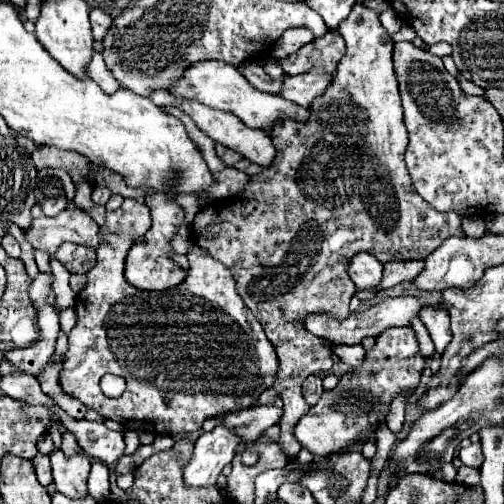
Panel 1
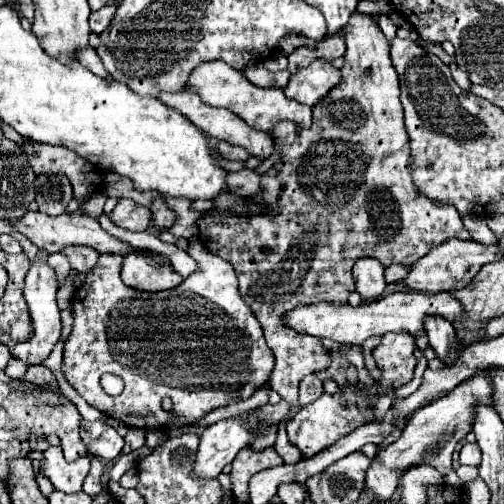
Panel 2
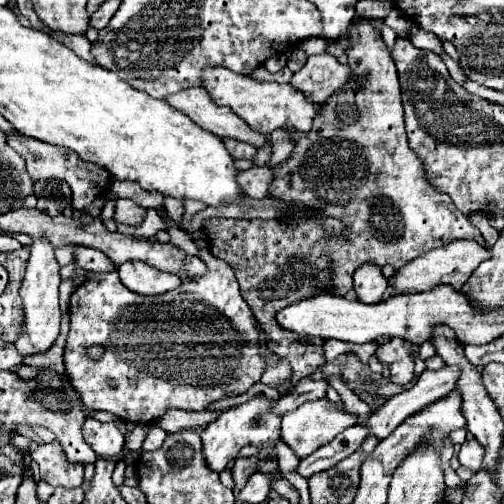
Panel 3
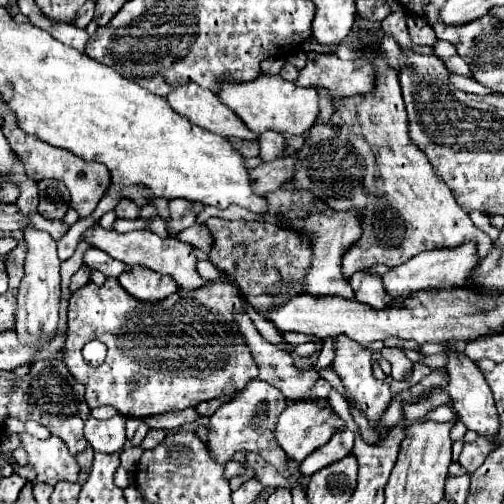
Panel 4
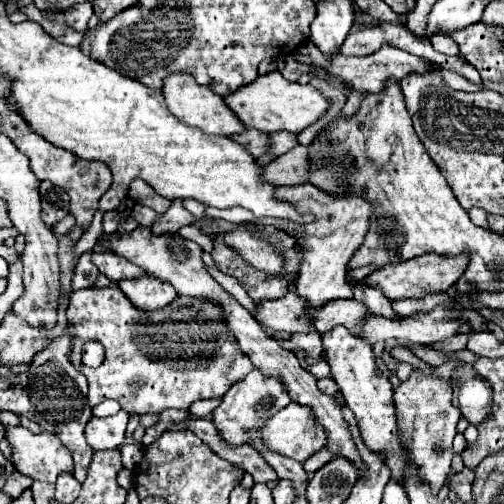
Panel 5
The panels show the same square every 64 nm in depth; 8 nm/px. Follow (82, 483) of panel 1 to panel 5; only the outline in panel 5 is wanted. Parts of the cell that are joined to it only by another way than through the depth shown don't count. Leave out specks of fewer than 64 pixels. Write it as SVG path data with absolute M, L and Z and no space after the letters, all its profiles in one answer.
M6 426L6 436L4 436L12 448L12 462L16 466L16 470L32 476L34 480L42 480L42 482L56 482L56 476L60 472L72 472L72 458L70 452L62 446L62 442L58 440L58 436L54 436L52 432L30 432L24 426Z

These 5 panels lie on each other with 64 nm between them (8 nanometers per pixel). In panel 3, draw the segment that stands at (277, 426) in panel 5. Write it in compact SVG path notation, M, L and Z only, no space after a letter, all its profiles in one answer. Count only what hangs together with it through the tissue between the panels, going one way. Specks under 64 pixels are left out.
M322 398L322 400L314 400L314 402L304 402L294 412L286 412L282 416L280 436L282 436L284 444L288 444L296 456L306 458L320 446L328 444L336 434L340 434L342 430L346 430L348 426L354 426L354 424L356 424L356 416L332 408L332 402L328 402L328 398Z

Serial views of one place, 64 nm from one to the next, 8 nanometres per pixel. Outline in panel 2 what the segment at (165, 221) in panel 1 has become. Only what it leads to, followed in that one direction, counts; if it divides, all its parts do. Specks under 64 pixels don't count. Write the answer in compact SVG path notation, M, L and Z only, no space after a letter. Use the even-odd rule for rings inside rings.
M156 198L152 202L152 208L150 210L152 210L152 216L154 216L154 224L158 228L170 228L174 224L176 214L166 206L166 202L162 198ZM128 256L122 264L122 280L126 286L140 292L160 292L176 288L184 278L172 268L152 264L140 256Z

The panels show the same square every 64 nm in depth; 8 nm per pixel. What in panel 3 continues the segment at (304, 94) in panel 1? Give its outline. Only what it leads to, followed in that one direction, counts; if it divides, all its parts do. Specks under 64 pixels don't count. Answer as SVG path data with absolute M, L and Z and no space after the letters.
M320 54L308 58L302 70L294 74L292 86L300 88L302 92L308 92L308 96L312 96L316 104L322 104L344 86L358 88L360 80L354 76L348 64L338 62L330 54Z

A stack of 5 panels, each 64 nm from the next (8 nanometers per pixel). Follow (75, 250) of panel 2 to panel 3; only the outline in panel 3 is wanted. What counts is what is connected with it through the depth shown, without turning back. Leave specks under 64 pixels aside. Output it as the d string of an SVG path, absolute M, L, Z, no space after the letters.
M76 246L74 258L82 270L94 270L94 272L112 272L116 270L116 264L104 256L104 252L88 248L88 246Z

